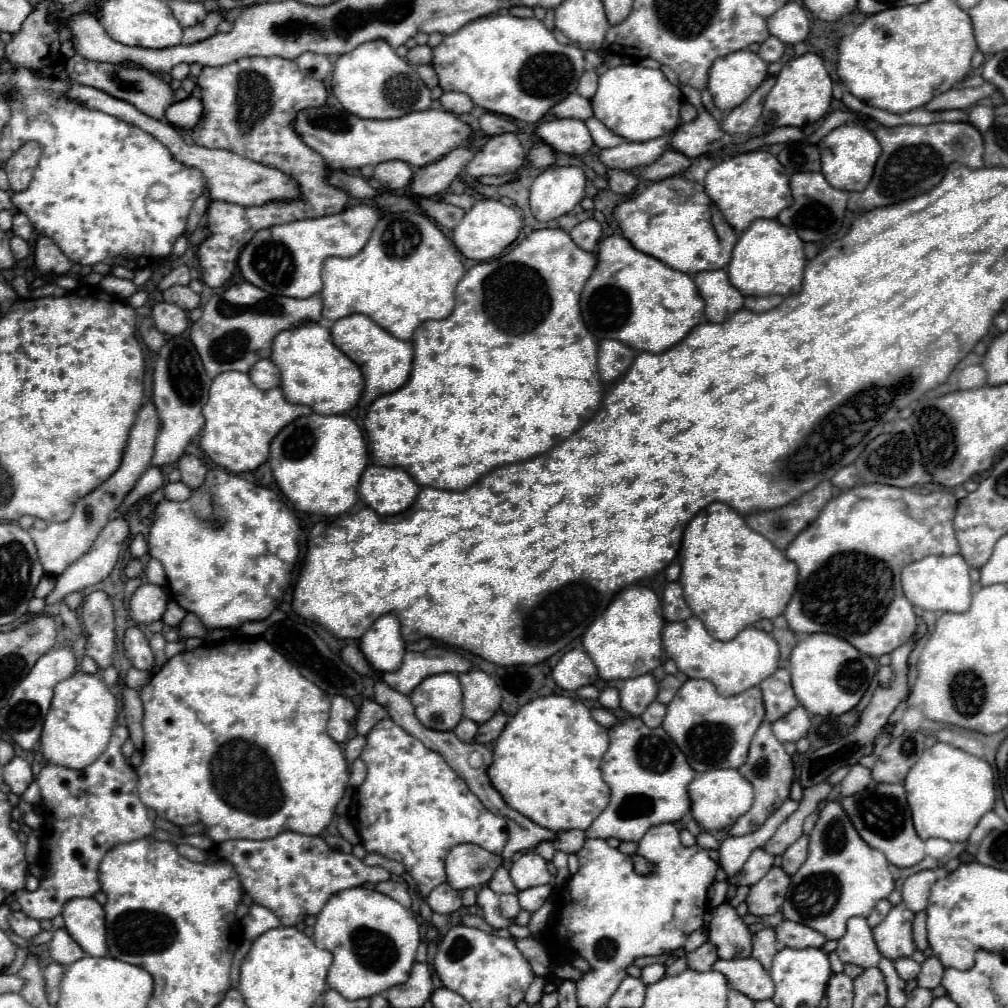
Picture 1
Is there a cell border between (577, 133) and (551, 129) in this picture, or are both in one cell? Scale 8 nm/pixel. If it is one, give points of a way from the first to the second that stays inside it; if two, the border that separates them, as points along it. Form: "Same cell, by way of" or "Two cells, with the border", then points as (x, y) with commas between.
Same cell, by way of (567, 128)

